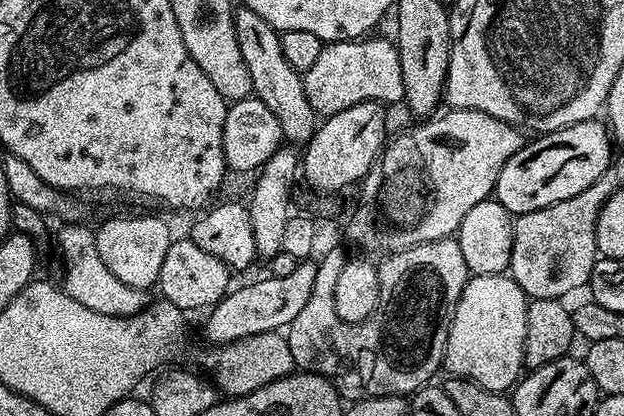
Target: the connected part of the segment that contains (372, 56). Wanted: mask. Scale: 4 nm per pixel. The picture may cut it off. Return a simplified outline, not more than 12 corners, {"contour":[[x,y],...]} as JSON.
{"contour":[[324,43],[302,72],[316,116],[399,103],[398,46]]}

